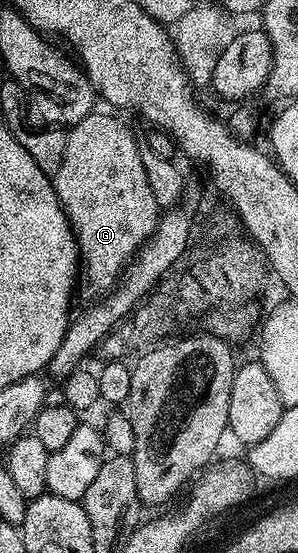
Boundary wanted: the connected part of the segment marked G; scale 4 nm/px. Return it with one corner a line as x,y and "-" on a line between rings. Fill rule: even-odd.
94,112
88,114
85,118
79,119
72,123
73,131
68,131
65,139
65,155
61,161
61,167
57,169
55,175
55,185
57,195
61,201
61,206
65,209
66,216
69,217
69,225
73,227
73,234
77,237
77,248
79,251
79,278
85,282
85,290
93,296
104,296
116,286
121,274
124,273
126,266
129,265
137,249
142,246
148,238
153,235
157,227
157,219
159,217
159,207
155,204
155,196
151,193
151,184
147,181
147,168
143,168
143,160
141,159
142,147
137,146
137,138
120,122
117,118
112,118
109,114
100,114

